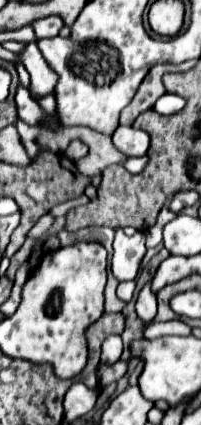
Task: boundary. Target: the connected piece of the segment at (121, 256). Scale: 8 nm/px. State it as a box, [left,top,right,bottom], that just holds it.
[111,228,145,282]

